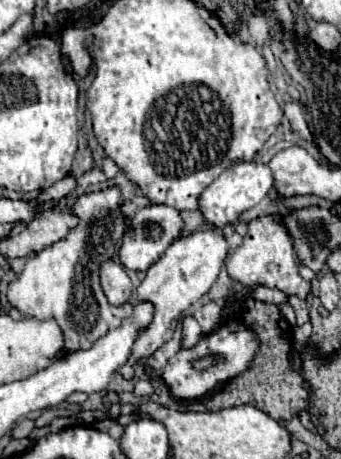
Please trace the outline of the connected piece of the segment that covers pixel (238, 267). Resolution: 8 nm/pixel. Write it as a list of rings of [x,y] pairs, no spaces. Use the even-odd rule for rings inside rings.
[[[262,216],[248,224],[248,234],[244,236],[244,240],[236,248],[236,252],[228,258],[226,270],[232,280],[236,280],[248,288],[256,288],[256,286],[276,288],[288,296],[294,294],[302,300],[310,292],[310,282],[306,282],[298,274],[298,260],[292,250],[292,240],[288,238],[286,228],[280,224],[280,220],[276,216]]]

